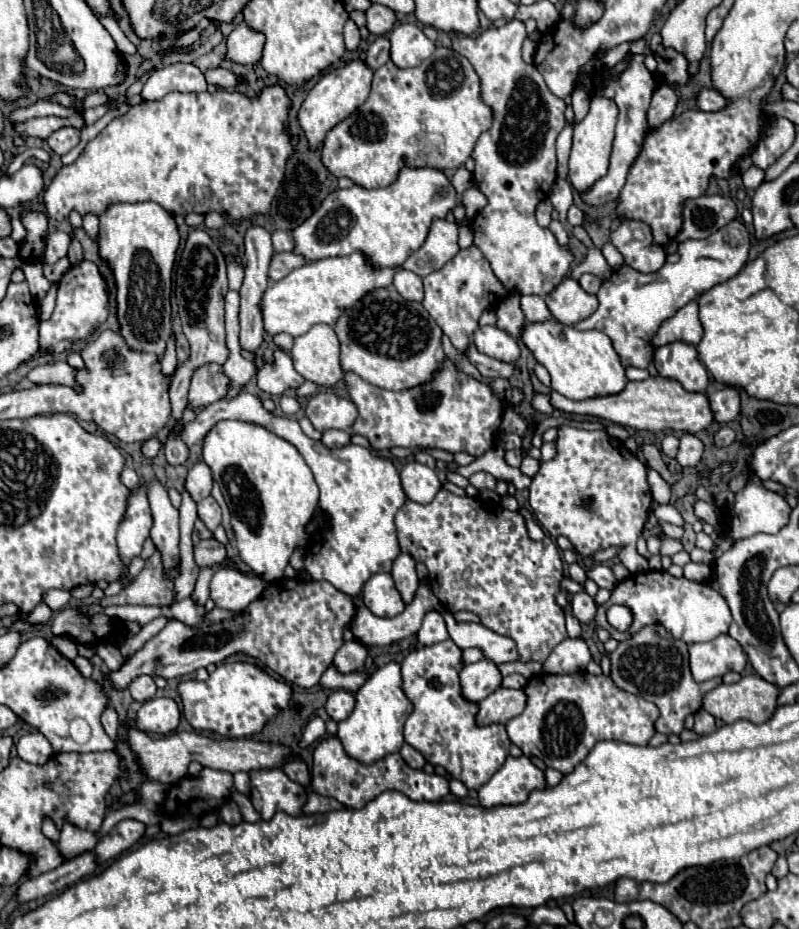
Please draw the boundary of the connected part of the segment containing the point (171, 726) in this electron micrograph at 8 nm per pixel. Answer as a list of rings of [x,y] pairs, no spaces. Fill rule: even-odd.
[[[153,697],[145,701],[137,713],[137,729],[157,735],[169,735],[179,727],[181,711],[169,697]]]

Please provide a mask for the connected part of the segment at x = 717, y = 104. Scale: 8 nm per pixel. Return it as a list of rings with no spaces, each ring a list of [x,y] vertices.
[[[703,89],[697,97],[697,105],[701,111],[723,111],[729,105],[729,99],[715,89]]]

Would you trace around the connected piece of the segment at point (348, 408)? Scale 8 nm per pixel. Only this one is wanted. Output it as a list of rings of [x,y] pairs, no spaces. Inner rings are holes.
[[[317,393],[307,403],[307,417],[317,431],[327,429],[351,429],[357,419],[357,407],[353,401],[337,397],[335,393]]]

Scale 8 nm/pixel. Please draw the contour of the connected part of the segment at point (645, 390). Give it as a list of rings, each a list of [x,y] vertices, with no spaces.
[[[649,377],[645,381],[629,381],[625,389],[617,395],[603,395],[597,399],[583,399],[583,401],[571,401],[563,397],[557,391],[549,393],[551,405],[565,413],[575,415],[595,415],[607,421],[613,421],[623,427],[631,429],[645,429],[645,431],[687,431],[687,433],[699,433],[705,427],[713,423],[713,415],[709,409],[707,395],[703,393],[689,393],[685,391],[677,381],[663,379],[663,377]]]

